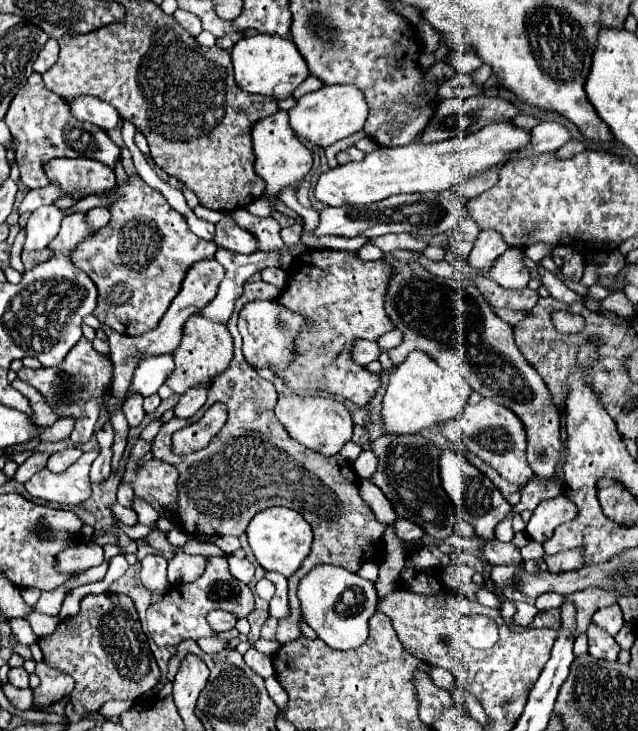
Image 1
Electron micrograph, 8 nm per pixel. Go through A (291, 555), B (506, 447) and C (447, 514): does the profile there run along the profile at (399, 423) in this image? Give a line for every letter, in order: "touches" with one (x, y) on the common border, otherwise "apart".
A: apart
B: touches (454, 417)
C: touches (401, 434)

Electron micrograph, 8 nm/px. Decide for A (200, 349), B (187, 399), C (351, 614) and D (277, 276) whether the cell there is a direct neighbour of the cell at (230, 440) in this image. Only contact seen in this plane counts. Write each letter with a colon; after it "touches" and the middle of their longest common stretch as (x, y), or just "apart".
A: touches (232, 354)
B: touches (199, 409)
C: touches (309, 571)
D: touches (270, 284)

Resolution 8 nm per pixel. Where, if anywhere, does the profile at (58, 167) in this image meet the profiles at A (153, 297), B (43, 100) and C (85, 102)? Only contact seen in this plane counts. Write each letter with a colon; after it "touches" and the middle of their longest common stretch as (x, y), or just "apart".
A: touches (108, 190)
B: touches (72, 158)
C: apart

